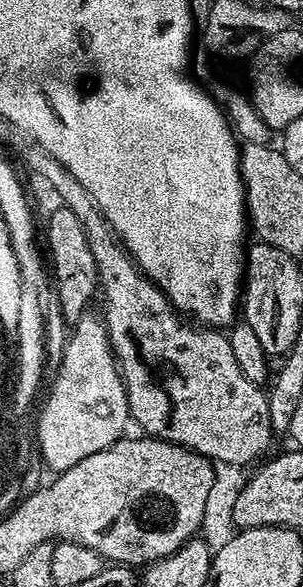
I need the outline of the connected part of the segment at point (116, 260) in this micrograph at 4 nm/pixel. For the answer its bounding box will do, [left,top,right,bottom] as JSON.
[30,152,276,466]

